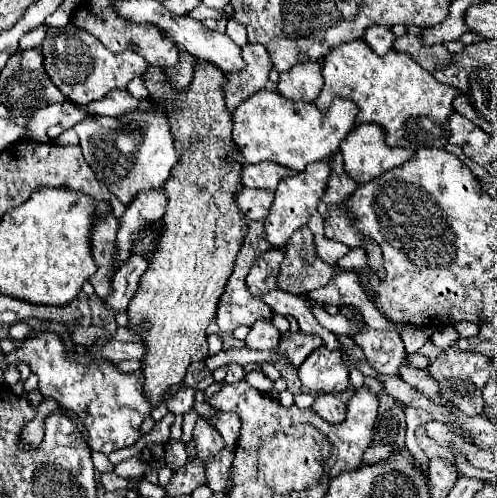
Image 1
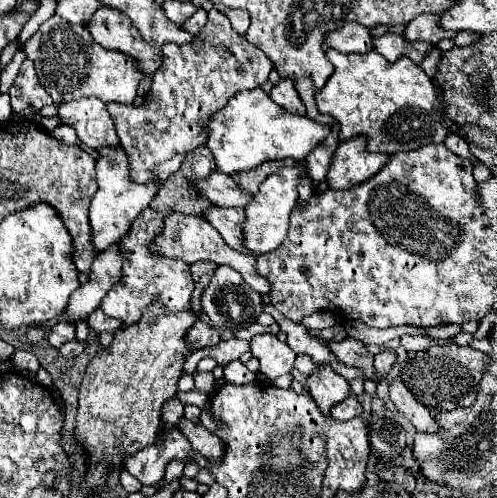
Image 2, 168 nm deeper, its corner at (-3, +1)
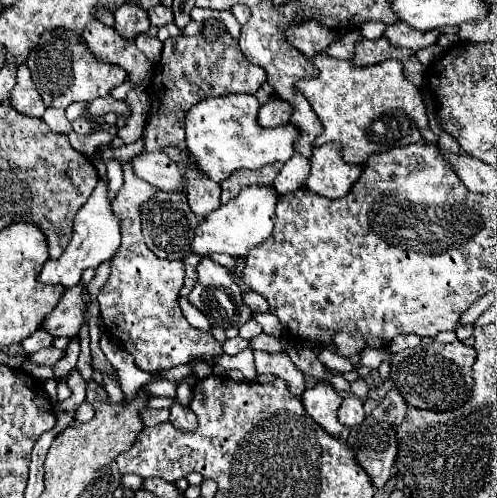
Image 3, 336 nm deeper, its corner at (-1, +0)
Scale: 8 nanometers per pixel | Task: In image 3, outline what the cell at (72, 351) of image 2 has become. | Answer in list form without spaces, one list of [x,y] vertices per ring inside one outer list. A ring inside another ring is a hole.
[[[47,347],[47,349],[41,349],[37,353],[27,355],[27,359],[31,363],[37,363],[37,365],[55,365],[61,357],[63,357],[63,351],[55,349],[55,347]]]

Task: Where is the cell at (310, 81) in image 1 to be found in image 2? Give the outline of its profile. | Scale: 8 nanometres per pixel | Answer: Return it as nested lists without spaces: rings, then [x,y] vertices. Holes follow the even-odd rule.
[[[279,80],[279,84],[273,86],[273,90],[269,92],[269,96],[283,108],[287,108],[287,112],[305,114],[305,104],[299,100],[299,92],[295,92],[295,84],[291,84],[291,80]]]

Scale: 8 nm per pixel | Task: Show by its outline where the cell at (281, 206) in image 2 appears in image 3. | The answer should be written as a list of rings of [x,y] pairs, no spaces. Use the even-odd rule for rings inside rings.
[[[253,185],[253,187],[241,189],[241,193],[233,201],[209,213],[203,219],[203,223],[195,229],[191,253],[197,253],[201,257],[211,253],[245,257],[249,249],[257,247],[271,235],[275,225],[275,203],[277,203],[277,191],[271,185]]]

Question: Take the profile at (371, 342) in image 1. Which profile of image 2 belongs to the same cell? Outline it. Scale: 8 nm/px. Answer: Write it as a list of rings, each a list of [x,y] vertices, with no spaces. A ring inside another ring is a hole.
[[[397,376],[391,380],[389,388],[391,400],[397,406],[397,410],[411,420],[411,424],[417,428],[417,432],[439,432],[439,426],[435,424],[435,418],[427,412],[427,408],[415,400],[411,390],[403,384],[403,378]]]

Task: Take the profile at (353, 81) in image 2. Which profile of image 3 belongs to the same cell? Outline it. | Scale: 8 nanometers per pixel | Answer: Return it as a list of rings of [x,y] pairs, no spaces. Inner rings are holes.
[[[317,55],[313,63],[319,69],[319,75],[313,79],[299,81],[299,85],[295,87],[301,95],[305,95],[305,99],[309,101],[309,105],[313,107],[315,115],[319,117],[323,125],[323,133],[313,143],[323,145],[329,141],[337,141],[341,145],[341,157],[345,163],[363,165],[363,161],[367,161],[371,153],[381,153],[393,147],[403,147],[403,145],[421,141],[419,129],[429,127],[427,113],[425,113],[425,105],[421,99],[421,91],[403,77],[401,61],[389,59],[377,65],[369,65],[369,67],[355,67],[347,59],[333,59],[327,55]]]

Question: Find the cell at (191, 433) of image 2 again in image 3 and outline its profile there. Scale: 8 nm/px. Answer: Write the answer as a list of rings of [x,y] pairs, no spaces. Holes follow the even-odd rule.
[[[177,399],[173,401],[173,405],[171,405],[171,417],[169,417],[169,421],[173,423],[173,425],[177,425],[177,429],[181,429],[181,431],[193,431],[193,427],[197,425],[195,421],[195,415],[191,413],[191,409],[189,407],[185,407],[185,405],[181,405]]]

